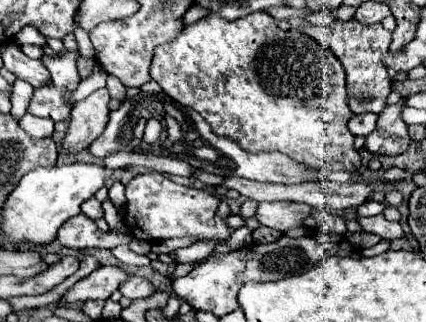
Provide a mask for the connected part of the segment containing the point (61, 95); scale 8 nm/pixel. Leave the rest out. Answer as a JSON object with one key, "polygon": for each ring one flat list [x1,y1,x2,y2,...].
{"polygon":[[68,34,64,40,64,52,58,56,42,56,42,64,48,68,52,82,34,88,34,94,28,104,28,112,34,116,42,118,52,118,54,122,64,122,70,120,72,104,70,96,80,84,80,74,78,74,78,44,72,34]]}

